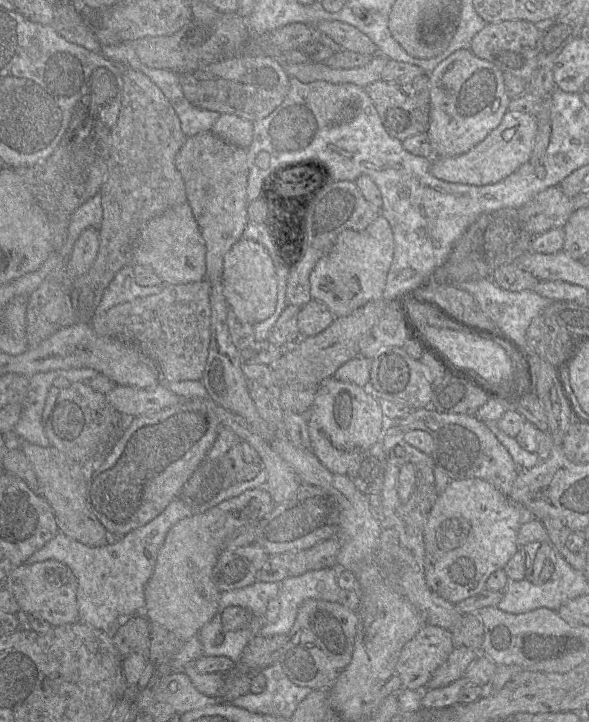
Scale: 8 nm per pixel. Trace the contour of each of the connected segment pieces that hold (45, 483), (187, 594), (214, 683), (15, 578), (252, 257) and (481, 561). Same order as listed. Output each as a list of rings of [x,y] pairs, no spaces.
[[[19,439],[19,447],[30,461],[43,496],[54,511],[59,532],[87,546],[106,545],[113,537],[89,507],[87,484],[93,470],[86,470],[84,464],[70,458],[54,446],[42,447]]]
[[[259,487],[174,524],[166,535],[153,574],[145,586],[145,617],[171,631],[184,642],[198,635],[200,629],[218,611],[221,592],[214,583],[213,570],[227,538],[242,526],[258,524],[275,506],[268,490]]]
[[[194,663],[187,664],[183,672],[194,687],[206,696],[230,702],[250,692],[251,673],[248,672],[203,674],[196,670]]]
[[[52,559],[35,564],[23,563],[4,580],[4,588],[14,596],[20,610],[27,614],[38,614],[52,627],[79,621],[77,587],[77,579],[71,569]]]
[[[245,238],[237,241],[225,255],[222,283],[228,306],[241,321],[256,325],[274,314],[278,281],[273,259],[261,244]]]
[[[480,478],[451,480],[439,493],[424,529],[425,577],[430,589],[455,605],[480,593],[490,575],[503,569],[519,551],[518,533],[524,520],[521,508],[492,483]]]

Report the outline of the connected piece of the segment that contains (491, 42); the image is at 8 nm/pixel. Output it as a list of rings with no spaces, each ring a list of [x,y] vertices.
[[[525,20],[488,23],[472,39],[470,50],[480,59],[494,64],[503,73],[509,73],[529,82],[538,70],[537,40],[539,30]]]

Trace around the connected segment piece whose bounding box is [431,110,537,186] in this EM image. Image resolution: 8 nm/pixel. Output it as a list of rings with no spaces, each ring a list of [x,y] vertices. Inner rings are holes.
[[[507,111],[501,123],[468,152],[453,157],[435,157],[431,173],[438,179],[476,186],[497,183],[530,160],[537,133],[534,114]]]

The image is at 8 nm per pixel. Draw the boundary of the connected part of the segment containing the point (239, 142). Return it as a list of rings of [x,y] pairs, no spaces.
[[[221,114],[211,131],[231,145],[247,149],[253,140],[253,122],[235,115]]]

